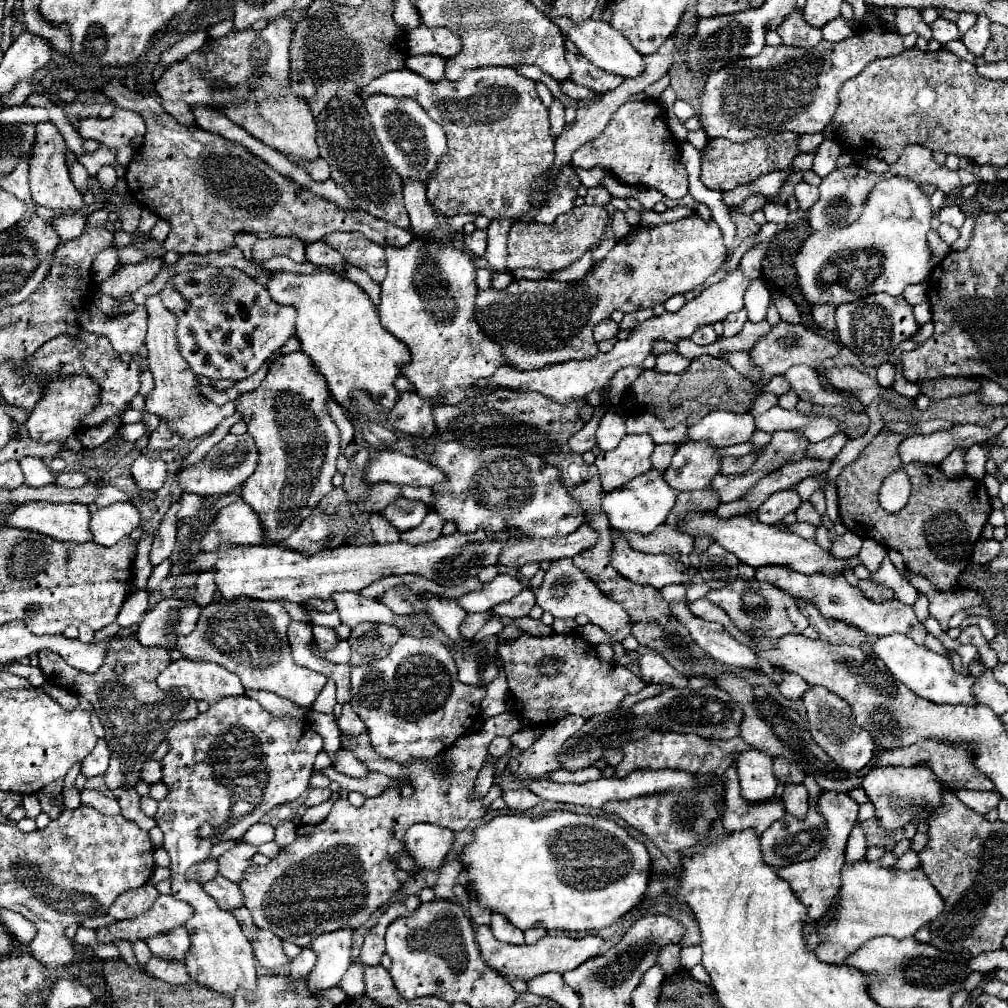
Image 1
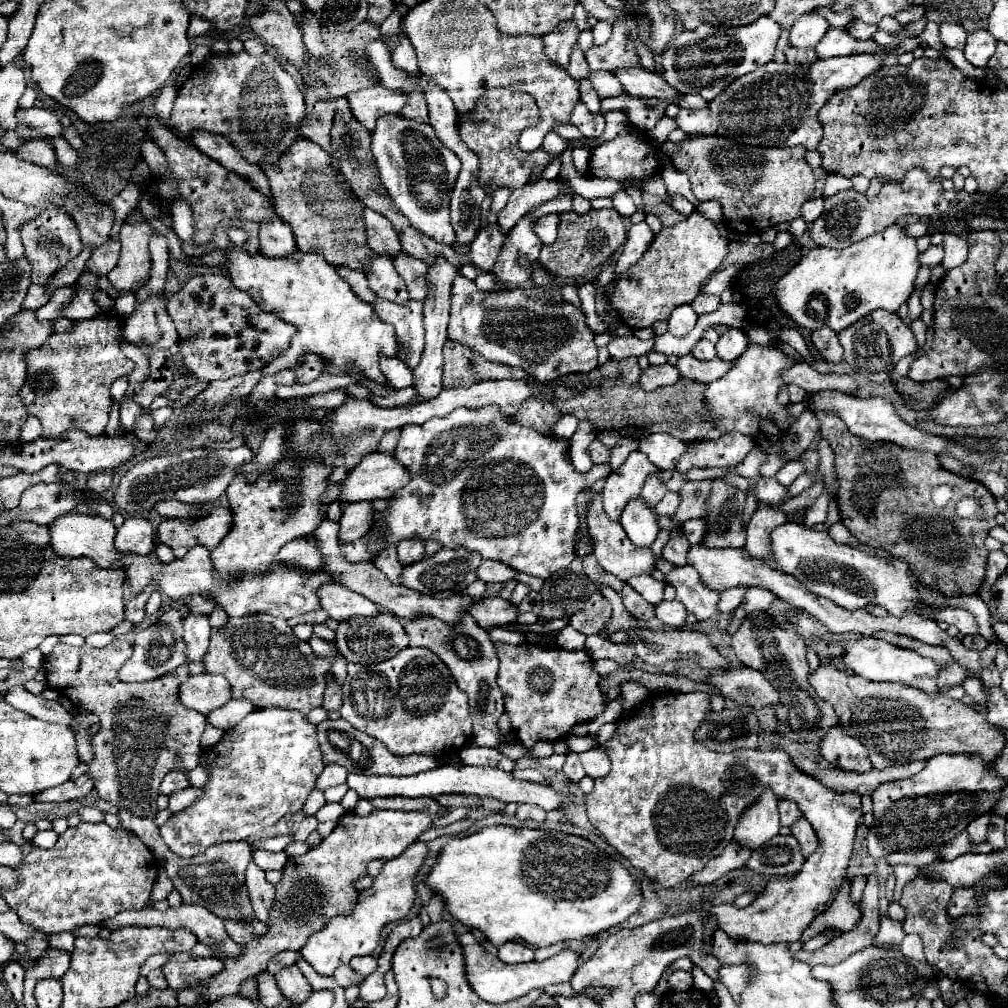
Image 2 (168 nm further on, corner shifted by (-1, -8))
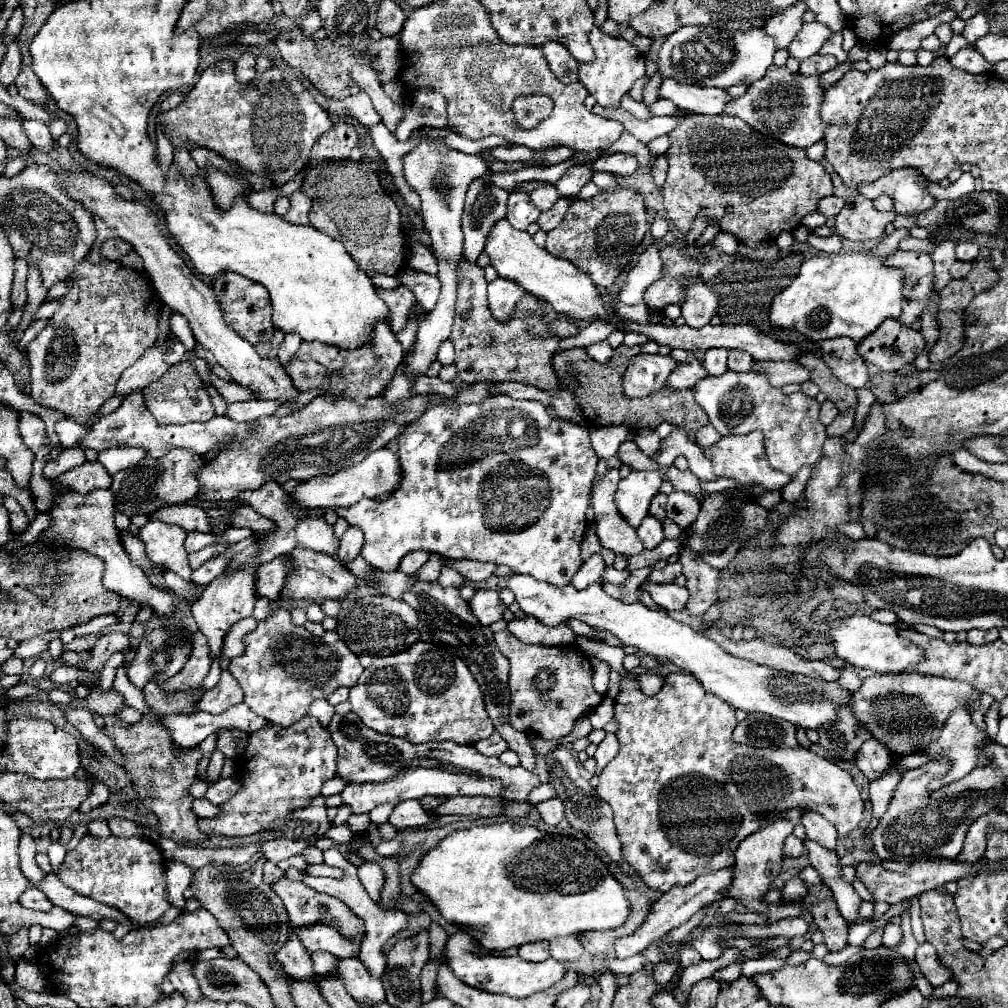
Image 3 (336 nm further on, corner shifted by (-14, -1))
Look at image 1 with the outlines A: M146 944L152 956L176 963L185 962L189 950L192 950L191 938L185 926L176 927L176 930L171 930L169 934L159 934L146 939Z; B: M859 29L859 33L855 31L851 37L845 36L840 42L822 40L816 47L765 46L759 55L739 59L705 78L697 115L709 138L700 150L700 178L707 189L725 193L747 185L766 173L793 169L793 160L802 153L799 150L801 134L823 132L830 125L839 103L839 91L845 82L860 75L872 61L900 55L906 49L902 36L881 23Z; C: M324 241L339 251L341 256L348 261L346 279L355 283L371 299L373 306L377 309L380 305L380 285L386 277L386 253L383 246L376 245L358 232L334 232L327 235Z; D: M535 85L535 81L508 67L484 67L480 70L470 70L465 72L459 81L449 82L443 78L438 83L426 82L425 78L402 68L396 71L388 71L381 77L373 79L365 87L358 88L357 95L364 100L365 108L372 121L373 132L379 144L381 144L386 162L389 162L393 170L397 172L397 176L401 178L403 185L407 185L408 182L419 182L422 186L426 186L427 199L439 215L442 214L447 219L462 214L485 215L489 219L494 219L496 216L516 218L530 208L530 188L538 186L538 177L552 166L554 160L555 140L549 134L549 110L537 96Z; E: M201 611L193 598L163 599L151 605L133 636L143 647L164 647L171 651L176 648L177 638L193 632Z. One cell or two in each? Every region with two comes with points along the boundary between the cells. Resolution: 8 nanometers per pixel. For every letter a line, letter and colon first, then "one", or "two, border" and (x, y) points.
A: one
B: two, border (800, 134), (783, 130), (742, 142), (721, 137), (709, 138)
C: two, border (348, 264), (361, 268), (379, 285)
D: two, border (364, 100), (377, 93), (410, 97), (442, 128), (447, 153), (437, 163), (427, 186)
E: one

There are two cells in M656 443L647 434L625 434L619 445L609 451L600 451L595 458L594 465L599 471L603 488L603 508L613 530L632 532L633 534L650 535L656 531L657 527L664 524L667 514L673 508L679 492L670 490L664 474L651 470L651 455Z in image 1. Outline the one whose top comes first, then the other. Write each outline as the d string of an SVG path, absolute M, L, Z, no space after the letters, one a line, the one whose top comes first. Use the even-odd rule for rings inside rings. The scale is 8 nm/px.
M625 434L615 449L600 451L594 465L599 471L604 494L648 473L655 446L656 443L647 434Z
M649 470L644 475L631 479L625 486L603 495L603 508L613 530L650 535L664 524L667 514L673 508L679 492L670 490L664 474Z

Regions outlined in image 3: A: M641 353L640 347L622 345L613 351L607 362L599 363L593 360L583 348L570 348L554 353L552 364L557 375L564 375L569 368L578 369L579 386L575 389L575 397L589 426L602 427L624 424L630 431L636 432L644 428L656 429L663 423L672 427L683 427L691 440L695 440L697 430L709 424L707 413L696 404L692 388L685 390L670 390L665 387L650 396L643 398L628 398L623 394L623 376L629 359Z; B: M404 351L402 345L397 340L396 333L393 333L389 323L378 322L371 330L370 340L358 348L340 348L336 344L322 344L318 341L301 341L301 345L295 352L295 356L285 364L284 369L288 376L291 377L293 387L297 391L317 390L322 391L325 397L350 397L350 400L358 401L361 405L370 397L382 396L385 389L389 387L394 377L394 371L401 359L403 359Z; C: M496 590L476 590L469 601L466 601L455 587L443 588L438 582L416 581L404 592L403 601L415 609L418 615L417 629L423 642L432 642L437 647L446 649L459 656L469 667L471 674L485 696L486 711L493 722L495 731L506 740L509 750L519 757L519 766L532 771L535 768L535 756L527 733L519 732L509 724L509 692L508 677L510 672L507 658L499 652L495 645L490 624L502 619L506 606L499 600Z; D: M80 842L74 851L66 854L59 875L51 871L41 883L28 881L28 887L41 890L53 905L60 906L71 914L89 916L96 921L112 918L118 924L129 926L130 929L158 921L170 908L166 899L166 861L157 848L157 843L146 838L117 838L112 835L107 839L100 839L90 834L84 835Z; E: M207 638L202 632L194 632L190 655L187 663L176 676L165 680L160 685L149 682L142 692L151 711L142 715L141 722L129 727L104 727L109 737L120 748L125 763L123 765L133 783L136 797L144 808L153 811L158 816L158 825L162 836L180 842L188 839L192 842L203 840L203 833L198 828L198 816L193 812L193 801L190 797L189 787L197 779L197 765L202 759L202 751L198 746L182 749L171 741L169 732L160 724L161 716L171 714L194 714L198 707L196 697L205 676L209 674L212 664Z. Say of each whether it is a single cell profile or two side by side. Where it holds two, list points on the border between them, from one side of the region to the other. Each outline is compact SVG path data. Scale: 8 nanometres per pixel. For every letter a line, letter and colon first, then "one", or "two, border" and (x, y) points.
A: one
B: one
C: two, border (468, 601), (469, 608), (478, 621), (489, 626)
D: two, border (57, 876), (82, 895), (92, 897), (102, 903), (115, 907), (138, 926)
E: two, border (160, 684), (164, 691), (170, 693), (177, 690), (186, 691), (191, 688), (198, 690)

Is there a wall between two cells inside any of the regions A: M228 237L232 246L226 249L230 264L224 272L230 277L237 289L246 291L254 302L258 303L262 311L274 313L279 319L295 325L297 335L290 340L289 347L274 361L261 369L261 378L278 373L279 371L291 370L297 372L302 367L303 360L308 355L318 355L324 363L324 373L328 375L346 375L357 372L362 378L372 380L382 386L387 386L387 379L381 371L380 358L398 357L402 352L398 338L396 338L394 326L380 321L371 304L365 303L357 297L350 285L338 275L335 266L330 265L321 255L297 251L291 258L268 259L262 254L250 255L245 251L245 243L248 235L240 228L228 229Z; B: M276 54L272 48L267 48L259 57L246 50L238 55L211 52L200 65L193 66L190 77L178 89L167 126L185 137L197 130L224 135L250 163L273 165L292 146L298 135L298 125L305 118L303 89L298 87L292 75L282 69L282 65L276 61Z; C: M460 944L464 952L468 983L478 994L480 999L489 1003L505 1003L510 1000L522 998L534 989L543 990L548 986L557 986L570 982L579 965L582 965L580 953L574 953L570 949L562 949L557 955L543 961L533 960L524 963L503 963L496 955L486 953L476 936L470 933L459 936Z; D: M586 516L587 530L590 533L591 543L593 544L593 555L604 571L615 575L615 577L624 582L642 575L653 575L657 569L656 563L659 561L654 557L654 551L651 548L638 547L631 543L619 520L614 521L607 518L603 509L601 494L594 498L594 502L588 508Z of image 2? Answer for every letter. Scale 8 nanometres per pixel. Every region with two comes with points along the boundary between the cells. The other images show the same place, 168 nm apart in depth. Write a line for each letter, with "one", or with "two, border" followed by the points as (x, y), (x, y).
A: one
B: one
C: one
D: one

